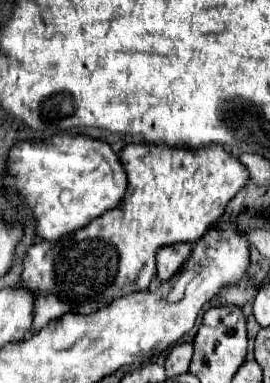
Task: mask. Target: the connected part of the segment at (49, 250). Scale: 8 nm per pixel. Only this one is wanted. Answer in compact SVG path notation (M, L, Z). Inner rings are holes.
M131 143L121 149L119 159L123 161L129 177L129 189L123 201L111 213L103 213L81 231L53 243L39 239L27 251L21 285L37 295L33 331L43 329L43 325L65 313L93 313L117 297L147 289L155 275L157 249L163 245L193 243L201 239L203 233L207 233L207 229L225 213L229 201L245 187L249 179L247 167L219 144L207 147L207 153L201 153L201 149L199 153L183 153L181 149L179 153L167 153L167 149L155 149L153 145Z

